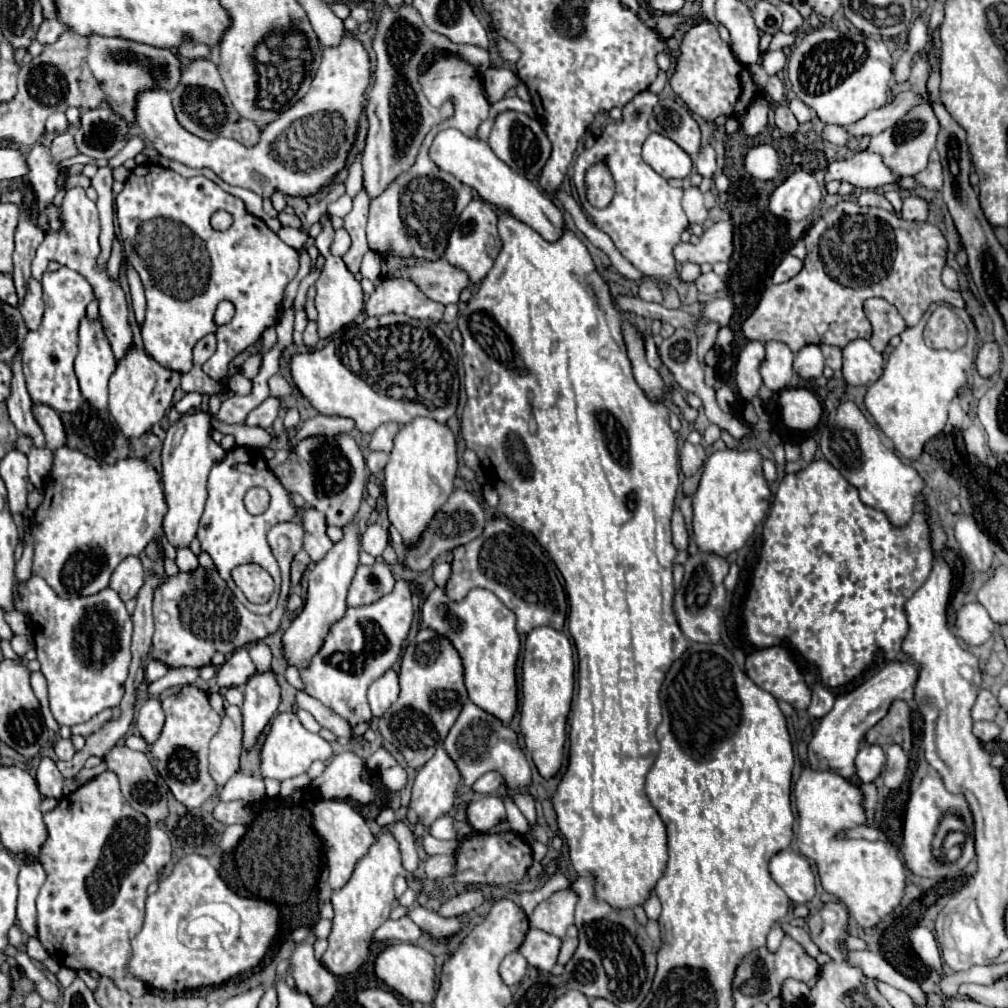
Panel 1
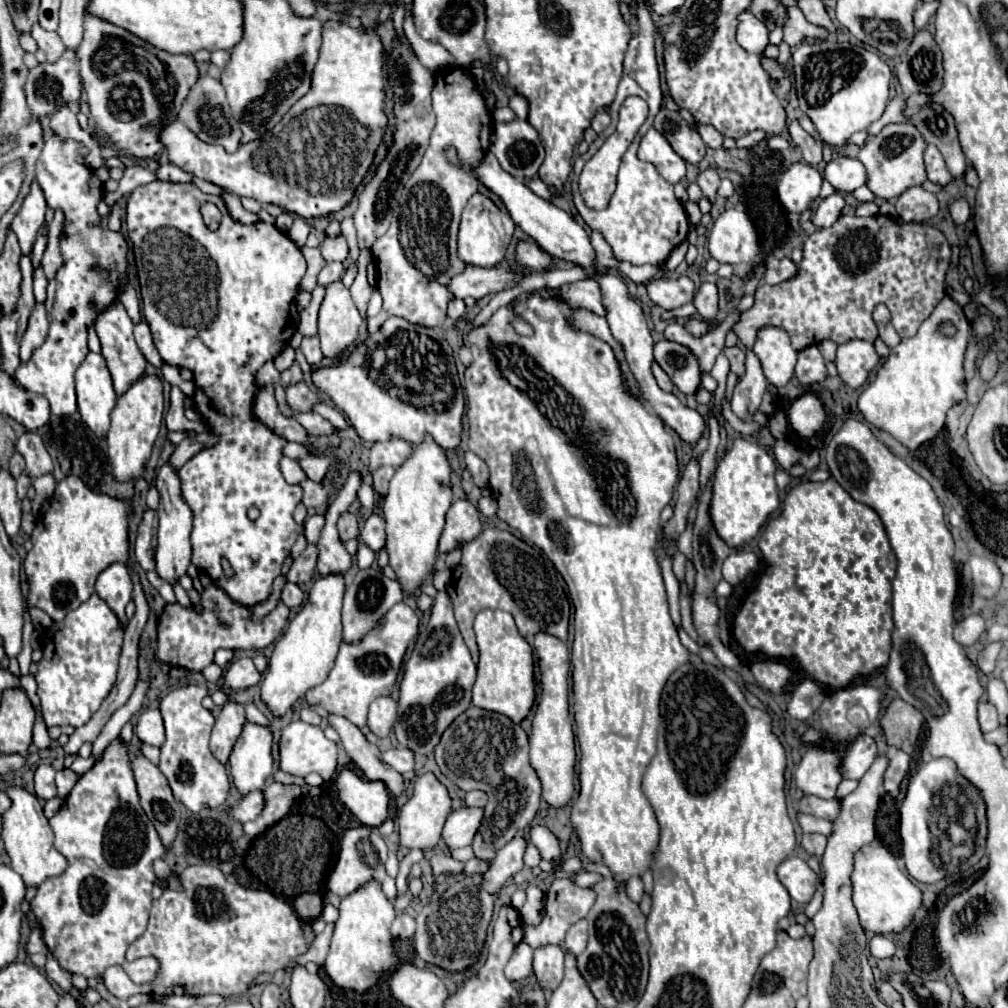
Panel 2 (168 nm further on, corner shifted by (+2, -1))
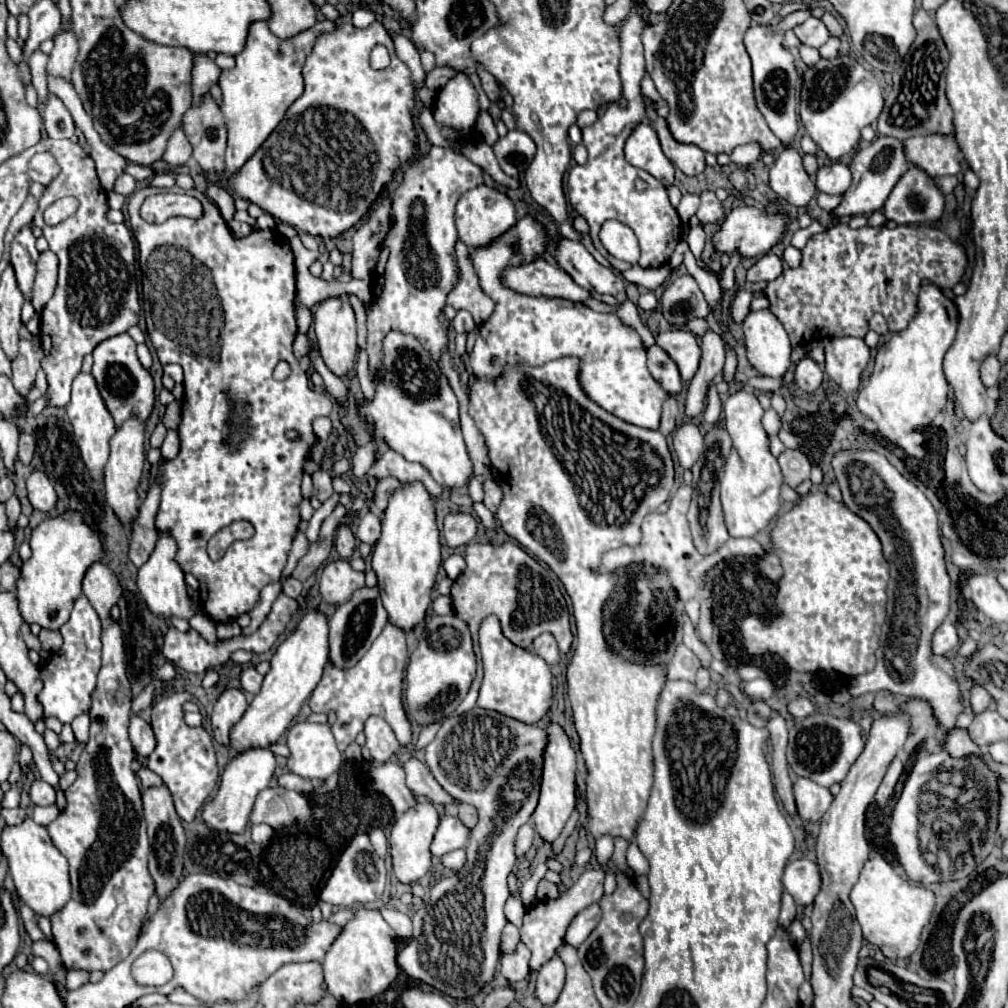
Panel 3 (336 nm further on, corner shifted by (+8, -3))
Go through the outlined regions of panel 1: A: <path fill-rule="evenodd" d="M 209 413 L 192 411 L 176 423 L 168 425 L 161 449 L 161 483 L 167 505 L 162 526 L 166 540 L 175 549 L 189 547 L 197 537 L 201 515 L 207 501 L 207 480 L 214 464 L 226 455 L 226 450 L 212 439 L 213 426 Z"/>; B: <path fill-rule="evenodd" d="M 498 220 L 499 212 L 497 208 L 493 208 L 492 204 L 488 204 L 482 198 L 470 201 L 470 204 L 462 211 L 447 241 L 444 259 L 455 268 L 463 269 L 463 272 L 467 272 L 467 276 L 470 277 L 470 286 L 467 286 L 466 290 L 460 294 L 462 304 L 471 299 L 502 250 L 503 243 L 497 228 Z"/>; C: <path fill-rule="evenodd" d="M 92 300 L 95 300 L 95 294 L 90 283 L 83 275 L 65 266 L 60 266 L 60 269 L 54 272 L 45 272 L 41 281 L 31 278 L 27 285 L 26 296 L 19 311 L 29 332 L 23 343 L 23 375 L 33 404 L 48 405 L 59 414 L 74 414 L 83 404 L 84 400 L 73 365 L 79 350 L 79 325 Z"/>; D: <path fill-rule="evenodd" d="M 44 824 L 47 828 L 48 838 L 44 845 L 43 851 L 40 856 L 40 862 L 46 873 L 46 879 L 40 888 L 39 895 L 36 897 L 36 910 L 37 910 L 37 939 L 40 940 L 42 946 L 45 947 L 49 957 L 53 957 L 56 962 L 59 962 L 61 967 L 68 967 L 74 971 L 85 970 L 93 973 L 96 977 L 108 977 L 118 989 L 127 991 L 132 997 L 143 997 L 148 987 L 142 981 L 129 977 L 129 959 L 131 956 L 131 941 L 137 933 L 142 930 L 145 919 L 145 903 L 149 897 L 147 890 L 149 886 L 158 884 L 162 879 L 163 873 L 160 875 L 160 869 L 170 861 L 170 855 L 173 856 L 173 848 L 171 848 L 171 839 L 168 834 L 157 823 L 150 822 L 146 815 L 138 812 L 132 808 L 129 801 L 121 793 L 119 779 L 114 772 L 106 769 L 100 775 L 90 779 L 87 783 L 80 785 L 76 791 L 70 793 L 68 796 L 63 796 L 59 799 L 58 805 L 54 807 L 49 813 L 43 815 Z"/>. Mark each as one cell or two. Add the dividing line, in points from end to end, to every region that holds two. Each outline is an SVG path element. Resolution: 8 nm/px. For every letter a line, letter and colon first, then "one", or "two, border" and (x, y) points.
A: one
B: one
C: two, border (41, 281), (44, 303), (43, 314), (37, 327), (28, 331)
D: one

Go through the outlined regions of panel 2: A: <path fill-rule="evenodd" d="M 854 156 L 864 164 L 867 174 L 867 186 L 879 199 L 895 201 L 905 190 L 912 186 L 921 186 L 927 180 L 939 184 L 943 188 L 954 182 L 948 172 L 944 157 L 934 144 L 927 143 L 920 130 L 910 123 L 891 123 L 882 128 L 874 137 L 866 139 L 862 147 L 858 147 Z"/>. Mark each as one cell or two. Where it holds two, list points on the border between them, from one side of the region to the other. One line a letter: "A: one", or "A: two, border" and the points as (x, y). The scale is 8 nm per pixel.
A: two, border (927, 143), (922, 157), (927, 178)

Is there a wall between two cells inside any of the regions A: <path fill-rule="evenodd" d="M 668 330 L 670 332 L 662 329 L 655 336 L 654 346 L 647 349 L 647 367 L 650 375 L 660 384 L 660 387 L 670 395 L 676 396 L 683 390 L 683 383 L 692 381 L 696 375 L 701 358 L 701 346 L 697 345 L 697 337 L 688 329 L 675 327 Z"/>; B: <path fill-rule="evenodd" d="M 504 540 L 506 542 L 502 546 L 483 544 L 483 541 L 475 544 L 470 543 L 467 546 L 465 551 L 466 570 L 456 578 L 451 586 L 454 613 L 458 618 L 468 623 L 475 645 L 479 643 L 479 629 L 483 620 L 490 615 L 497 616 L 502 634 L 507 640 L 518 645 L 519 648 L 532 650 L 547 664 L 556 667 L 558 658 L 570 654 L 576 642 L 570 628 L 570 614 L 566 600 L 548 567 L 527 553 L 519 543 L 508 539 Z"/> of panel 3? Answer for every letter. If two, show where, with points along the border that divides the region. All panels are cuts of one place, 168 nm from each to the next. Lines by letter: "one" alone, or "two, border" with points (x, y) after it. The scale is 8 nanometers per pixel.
A: two, border (655, 344), (675, 364), (683, 382)
B: two, border (532, 649), (532, 641), (540, 633), (548, 631), (553, 636), (557, 648), (562, 655)

